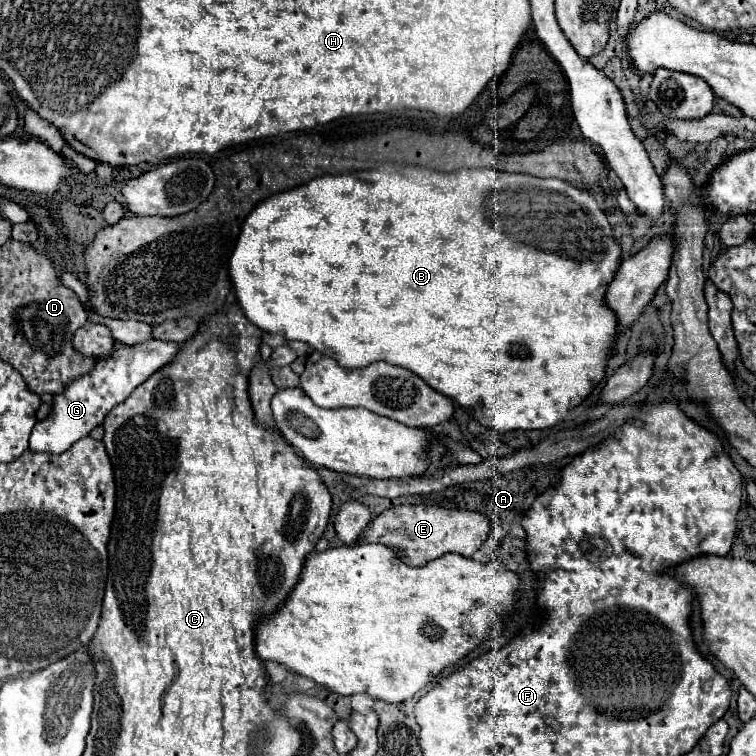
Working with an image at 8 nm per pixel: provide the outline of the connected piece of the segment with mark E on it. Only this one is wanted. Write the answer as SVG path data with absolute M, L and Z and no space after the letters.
M395 506L381 512L363 532L367 542L379 542L397 552L397 556L409 566L423 566L429 560L455 552L461 556L471 556L489 538L493 524L487 516L471 510L445 510L439 506Z

